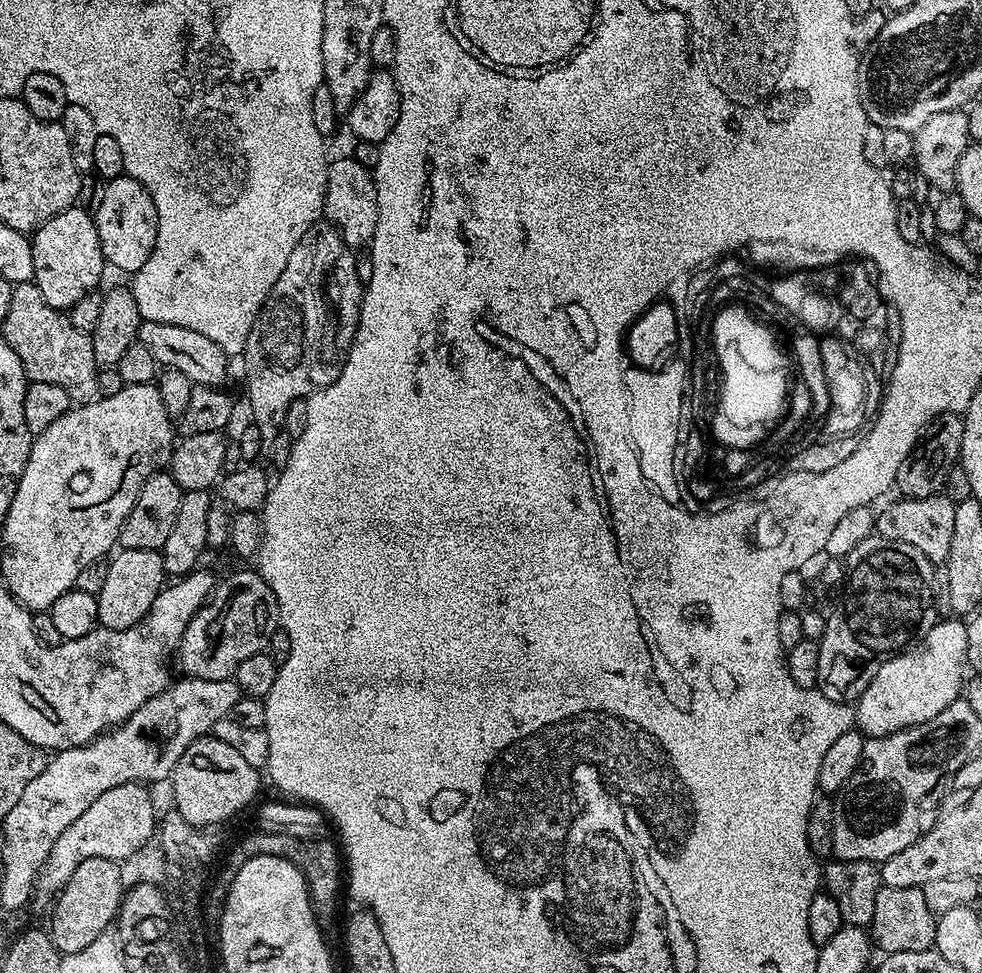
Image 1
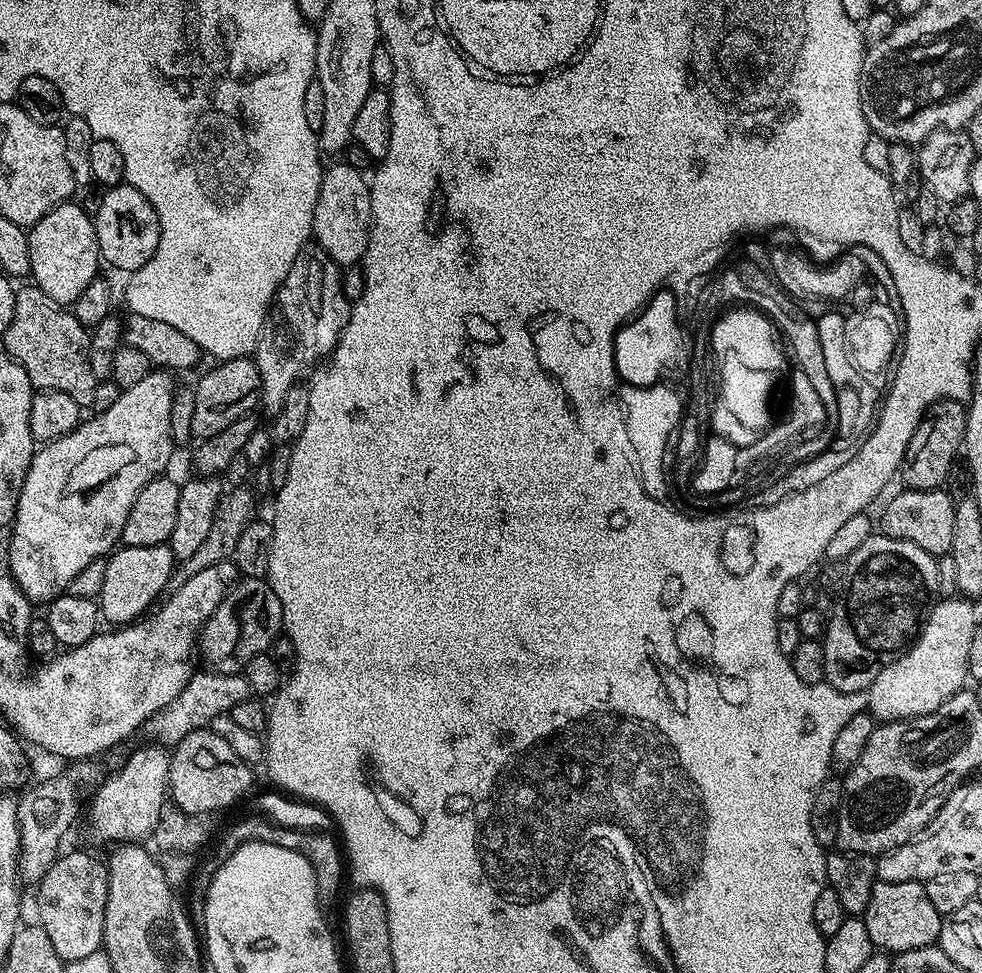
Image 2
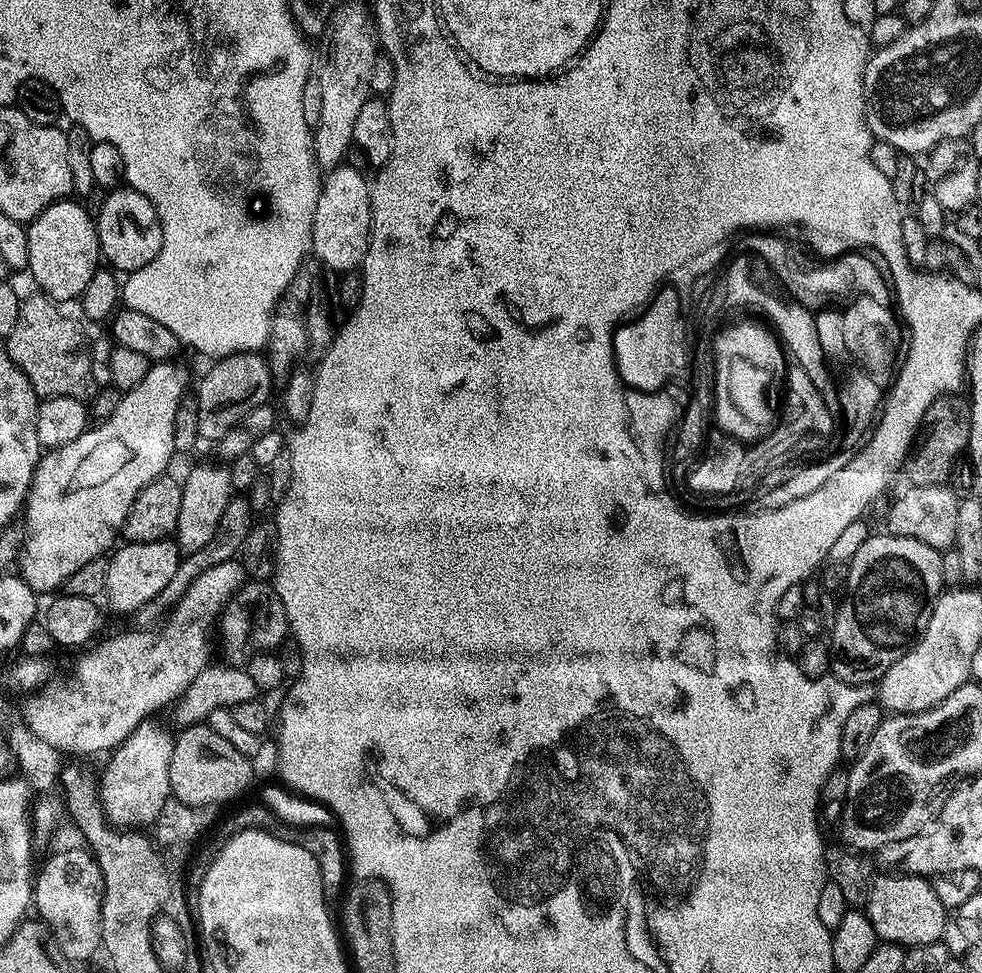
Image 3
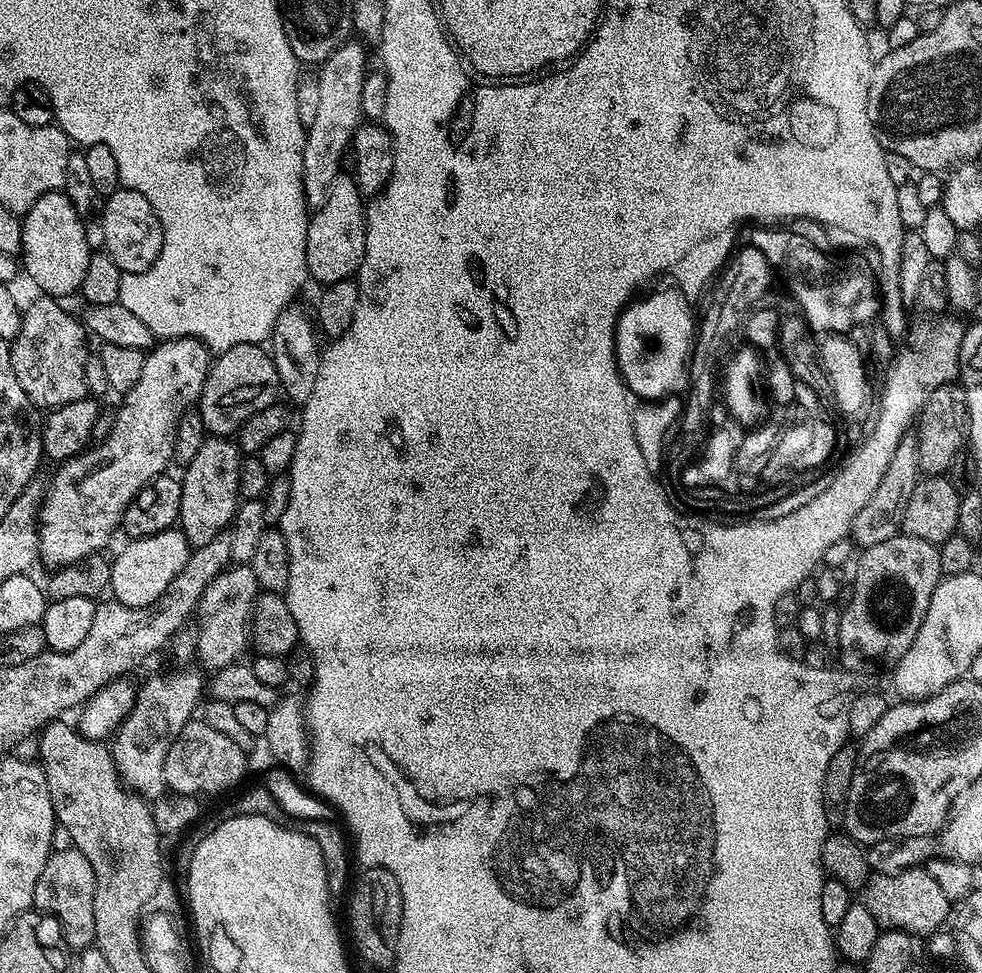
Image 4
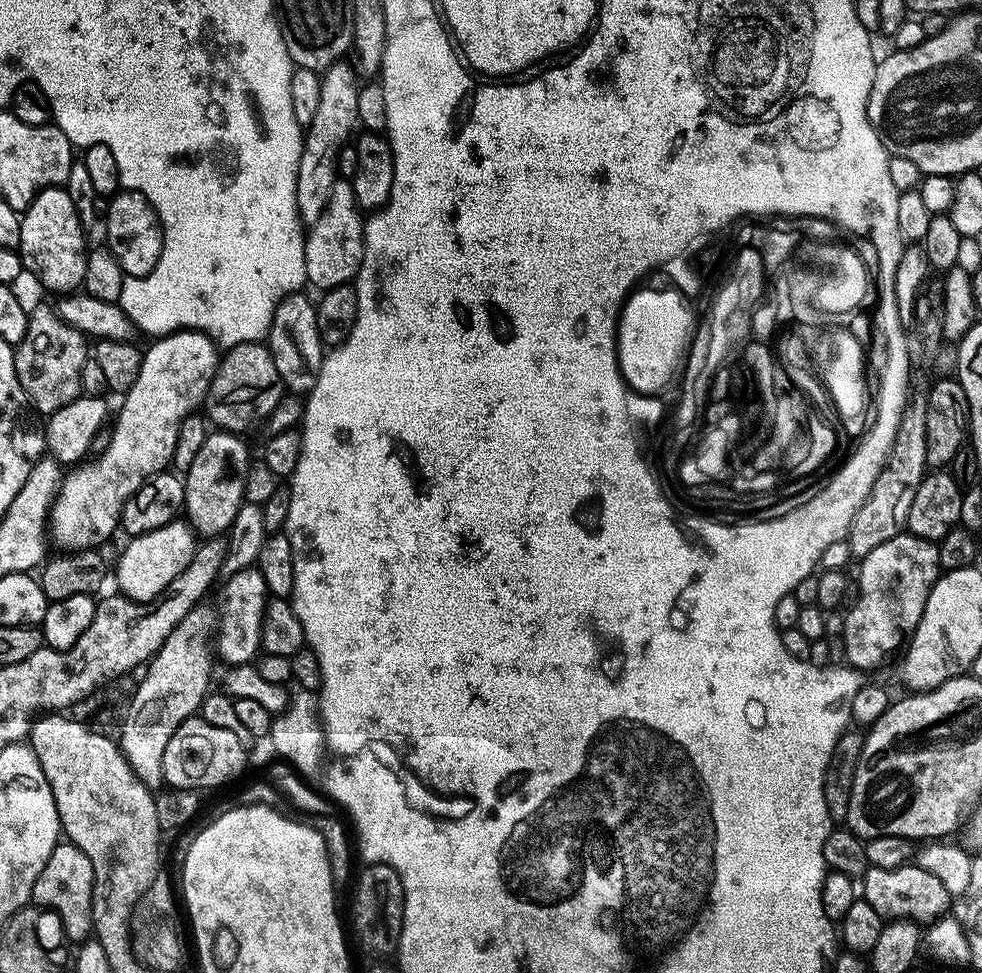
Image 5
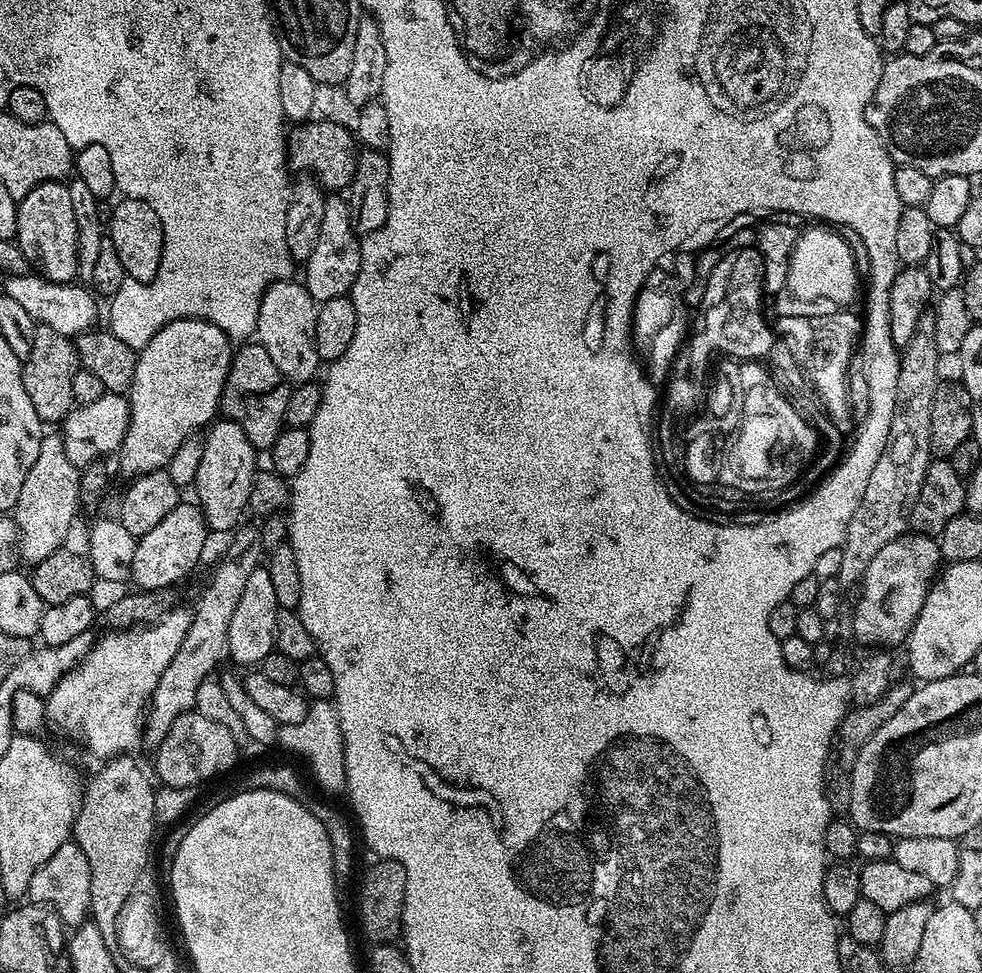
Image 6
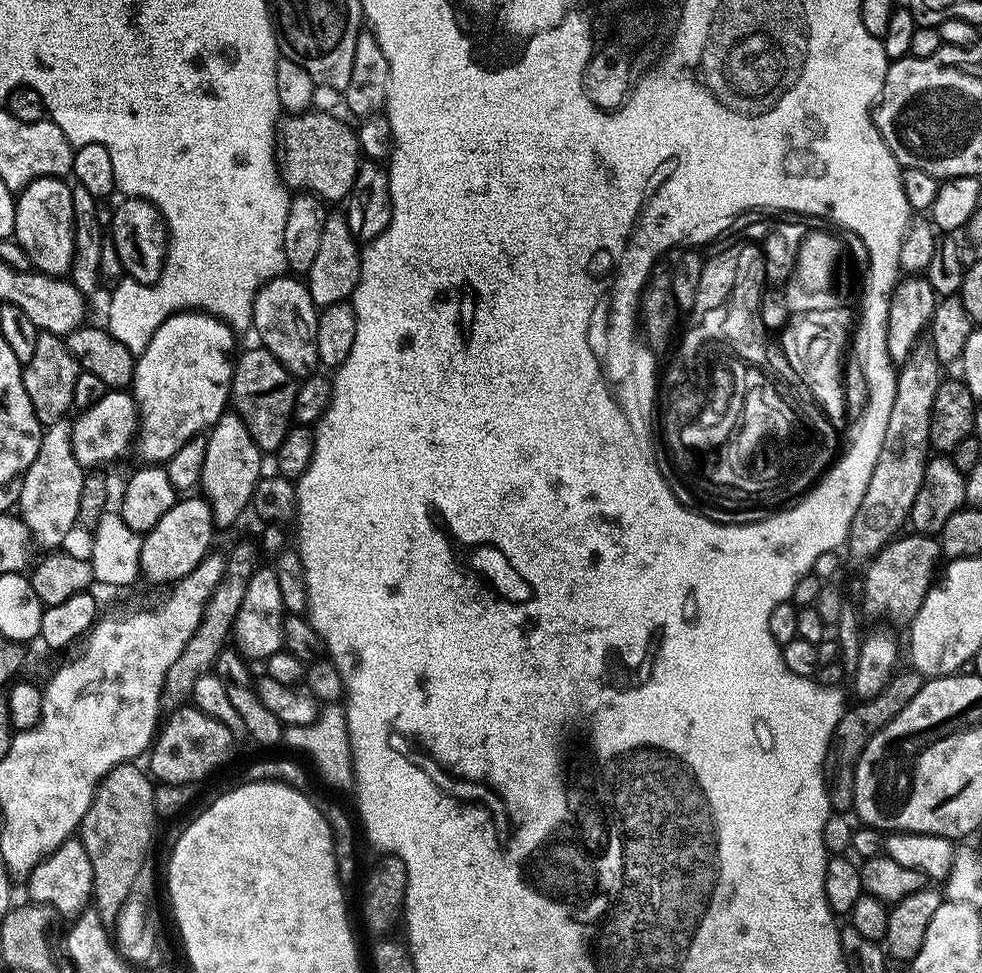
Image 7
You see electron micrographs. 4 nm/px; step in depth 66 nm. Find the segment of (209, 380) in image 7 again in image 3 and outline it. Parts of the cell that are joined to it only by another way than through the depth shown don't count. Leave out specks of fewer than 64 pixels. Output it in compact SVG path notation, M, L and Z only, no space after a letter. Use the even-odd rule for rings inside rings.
M171 358L153 363L142 382L119 397L120 405L97 428L96 425L89 427L88 431L74 438L74 442L41 455L22 512L28 537L22 540L22 551L18 556L19 575L36 593L55 593L63 589L66 578L70 578L74 570L86 566L86 562L101 559L117 543L116 536L118 540L126 514L130 514L130 506L134 506L134 498L138 498L140 491L154 482L154 478L169 471L168 463L176 452L174 414L178 414L178 406L189 391L188 368L176 362Z

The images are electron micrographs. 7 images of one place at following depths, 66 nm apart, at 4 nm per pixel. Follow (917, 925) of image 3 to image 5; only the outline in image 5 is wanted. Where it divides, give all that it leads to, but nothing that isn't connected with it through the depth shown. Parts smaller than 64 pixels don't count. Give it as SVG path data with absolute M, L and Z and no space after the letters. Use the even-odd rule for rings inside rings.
M914 862L899 864L896 868L874 868L869 866L862 877L862 898L885 921L915 920L917 922L931 922L939 920L949 911L948 903L953 903L954 898L934 878L934 874L927 873L917 867Z

